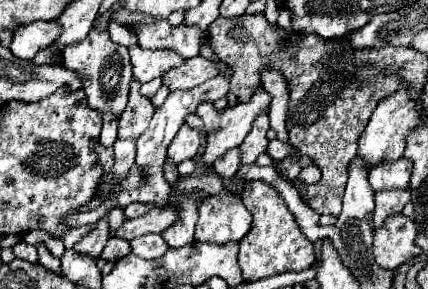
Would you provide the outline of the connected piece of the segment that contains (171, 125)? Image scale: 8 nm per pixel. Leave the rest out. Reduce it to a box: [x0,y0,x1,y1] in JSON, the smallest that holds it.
[67,71,231,227]

